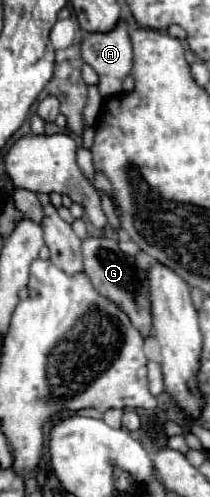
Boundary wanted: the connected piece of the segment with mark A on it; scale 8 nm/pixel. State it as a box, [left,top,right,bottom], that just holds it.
[81,21,131,99]

